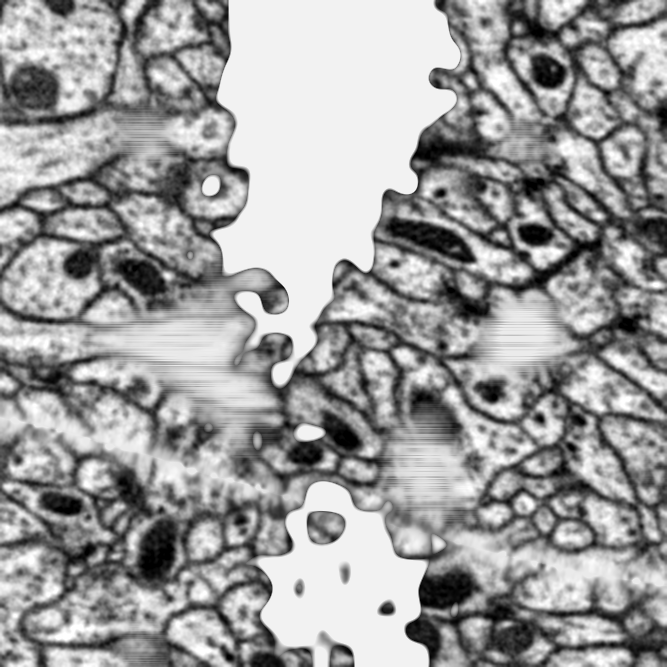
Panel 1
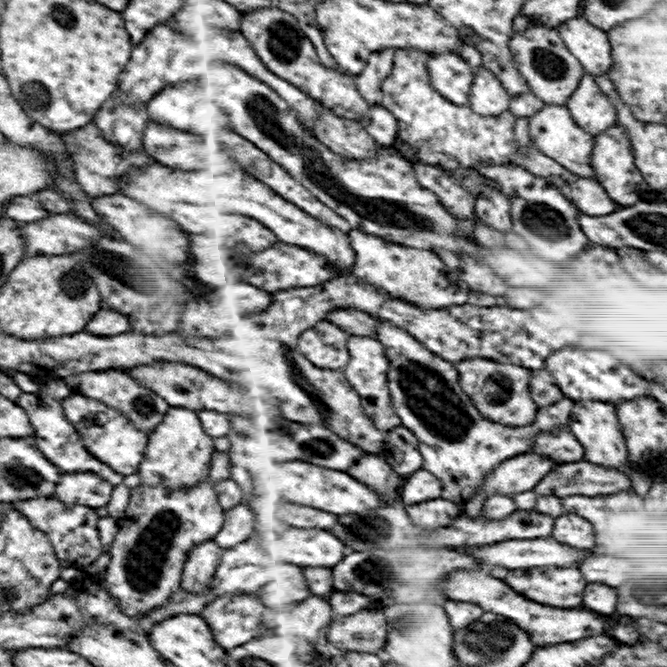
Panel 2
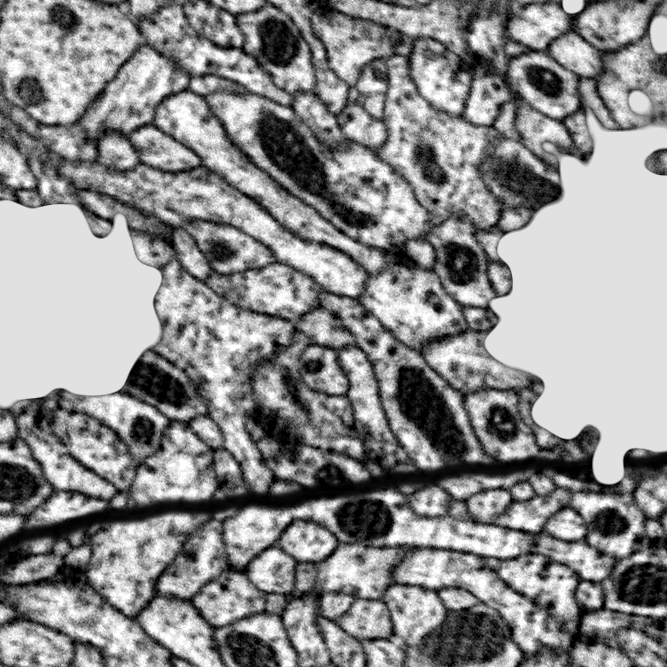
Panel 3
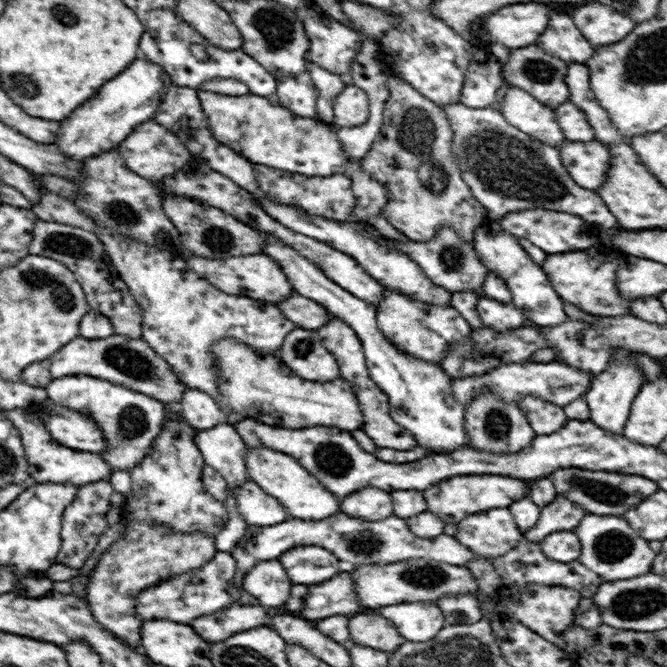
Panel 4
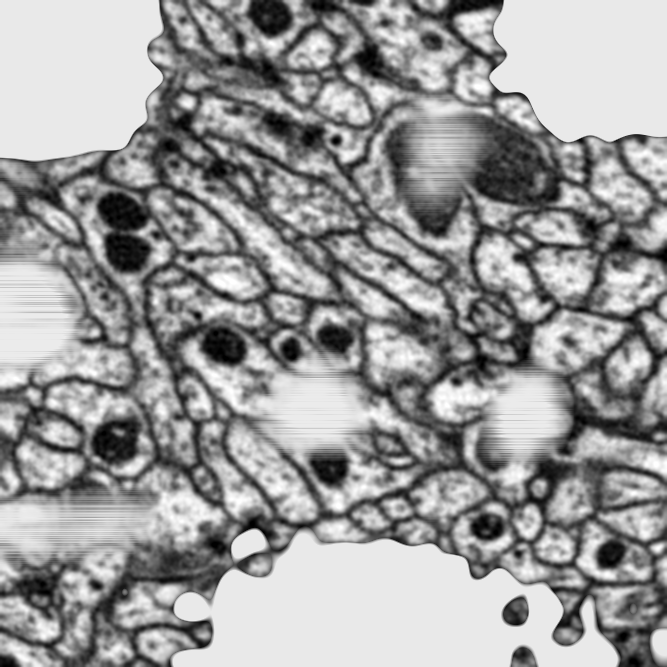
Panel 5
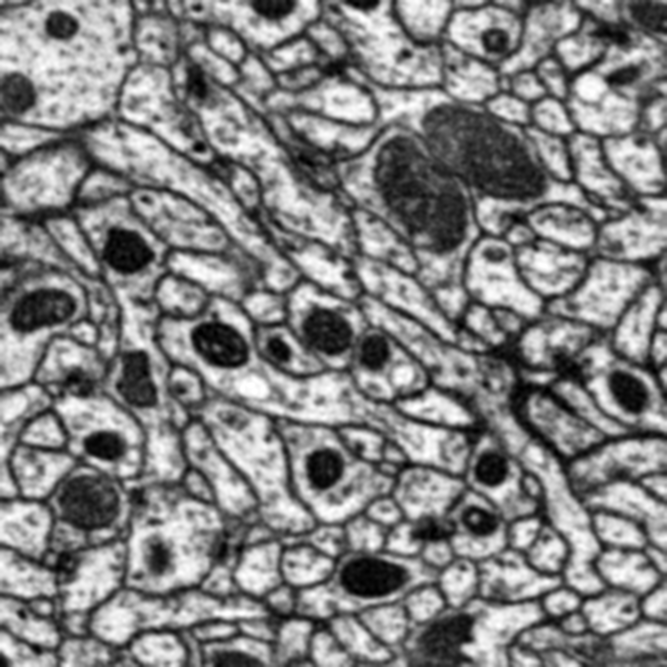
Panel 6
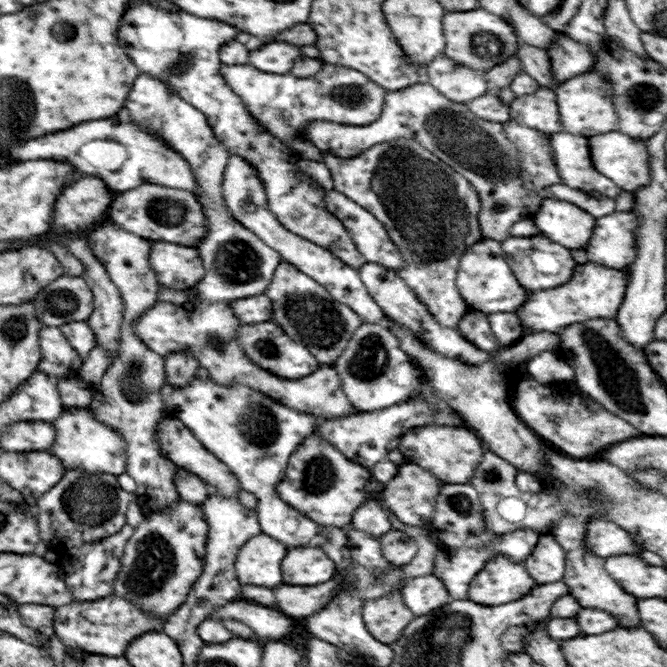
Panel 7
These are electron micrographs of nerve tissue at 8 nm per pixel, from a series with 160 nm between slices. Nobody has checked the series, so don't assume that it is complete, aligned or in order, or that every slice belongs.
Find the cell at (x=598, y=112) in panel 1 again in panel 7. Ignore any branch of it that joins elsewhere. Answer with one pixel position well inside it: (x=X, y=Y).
(x=539, y=110)

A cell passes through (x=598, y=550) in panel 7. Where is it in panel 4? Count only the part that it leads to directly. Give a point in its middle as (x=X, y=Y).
(x=657, y=518)

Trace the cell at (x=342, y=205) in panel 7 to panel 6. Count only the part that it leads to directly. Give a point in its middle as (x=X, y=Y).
(x=377, y=240)

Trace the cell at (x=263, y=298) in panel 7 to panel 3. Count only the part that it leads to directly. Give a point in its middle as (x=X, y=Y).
(x=323, y=328)

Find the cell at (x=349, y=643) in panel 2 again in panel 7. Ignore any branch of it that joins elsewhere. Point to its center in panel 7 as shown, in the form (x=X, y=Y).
(x=386, y=617)

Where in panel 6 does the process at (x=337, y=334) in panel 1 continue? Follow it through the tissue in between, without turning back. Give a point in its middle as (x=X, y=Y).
(x=277, y=343)

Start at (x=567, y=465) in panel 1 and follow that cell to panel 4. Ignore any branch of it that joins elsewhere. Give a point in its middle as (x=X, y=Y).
(x=612, y=392)

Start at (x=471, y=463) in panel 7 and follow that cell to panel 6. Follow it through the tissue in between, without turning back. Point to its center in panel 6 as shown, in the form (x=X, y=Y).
(x=220, y=344)

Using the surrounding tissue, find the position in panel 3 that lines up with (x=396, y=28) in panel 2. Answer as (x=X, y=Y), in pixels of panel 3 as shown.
(x=398, y=40)

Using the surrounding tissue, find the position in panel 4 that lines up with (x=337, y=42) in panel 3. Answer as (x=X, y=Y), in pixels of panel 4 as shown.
(x=337, y=39)

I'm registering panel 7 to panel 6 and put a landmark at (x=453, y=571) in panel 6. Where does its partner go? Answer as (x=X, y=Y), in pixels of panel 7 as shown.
(x=453, y=571)

